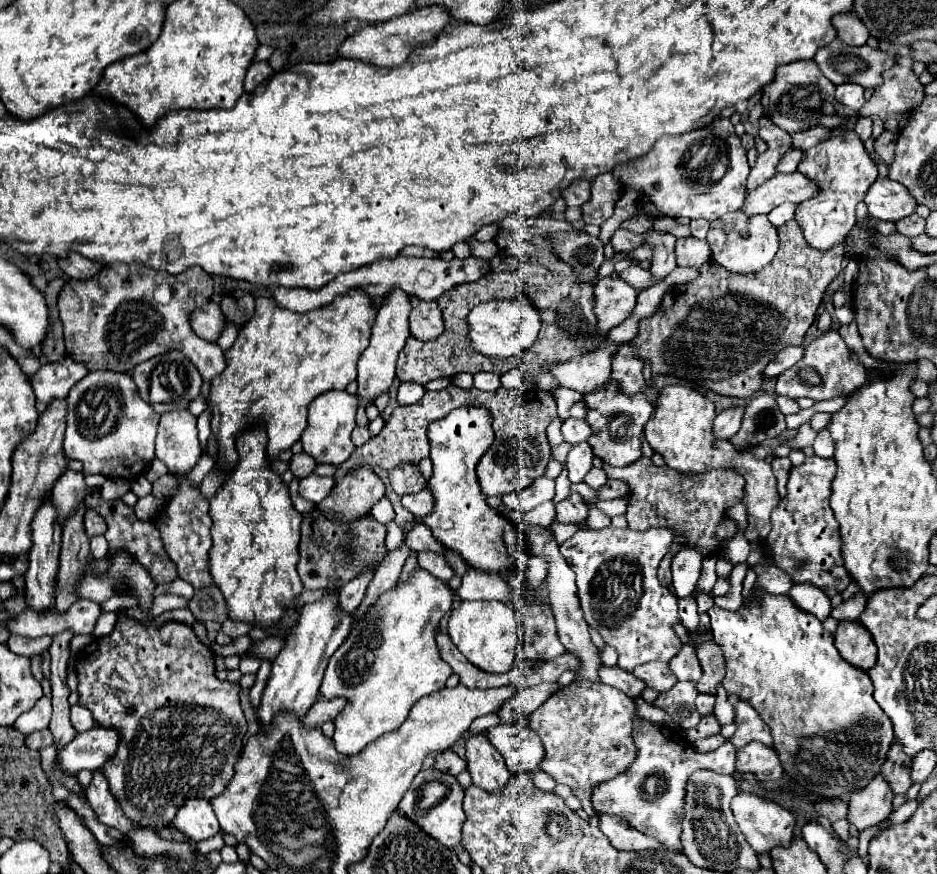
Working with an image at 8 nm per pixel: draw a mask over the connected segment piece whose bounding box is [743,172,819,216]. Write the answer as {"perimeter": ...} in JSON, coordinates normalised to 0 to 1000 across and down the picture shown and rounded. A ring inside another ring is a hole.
{"perimeter":[[[853,197],[827,199],[827,204],[812,211],[806,220],[801,222],[797,220],[793,243],[797,247],[806,247],[814,243],[819,245],[836,231],[851,233],[851,231],[859,231],[861,227],[868,227],[870,222],[874,222],[874,217],[870,208],[866,208],[866,204],[861,204],[859,199],[853,199]]]}

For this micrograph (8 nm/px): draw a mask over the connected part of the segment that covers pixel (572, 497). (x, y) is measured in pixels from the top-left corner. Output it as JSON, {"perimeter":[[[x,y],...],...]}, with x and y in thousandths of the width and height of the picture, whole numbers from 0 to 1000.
{"perimeter":[[[609,563],[603,572],[594,574],[594,595],[601,600],[616,600],[622,597],[629,588],[629,581],[620,565]]]}

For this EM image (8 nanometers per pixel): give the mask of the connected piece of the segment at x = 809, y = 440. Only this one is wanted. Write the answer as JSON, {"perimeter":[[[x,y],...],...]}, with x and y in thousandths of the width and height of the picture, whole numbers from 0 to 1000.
{"perimeter":[[[857,485],[853,490],[853,497],[848,503],[842,503],[839,510],[843,513],[859,513],[859,510],[868,510],[868,503],[870,503],[870,492],[866,492],[863,485]]]}

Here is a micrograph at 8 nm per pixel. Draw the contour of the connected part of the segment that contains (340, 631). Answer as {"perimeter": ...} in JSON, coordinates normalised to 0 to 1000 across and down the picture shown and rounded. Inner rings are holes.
{"perimeter":[[[353,673],[343,686],[323,693],[321,705],[315,719],[311,719],[302,744],[291,755],[291,767],[289,767],[285,787],[279,799],[279,810],[276,810],[276,826],[281,831],[285,831],[291,824],[291,817],[302,810],[319,819],[326,819],[328,812],[338,801],[349,757],[360,744],[360,739],[370,730],[377,714],[377,703],[364,698],[360,680],[362,680],[362,673]]]}

